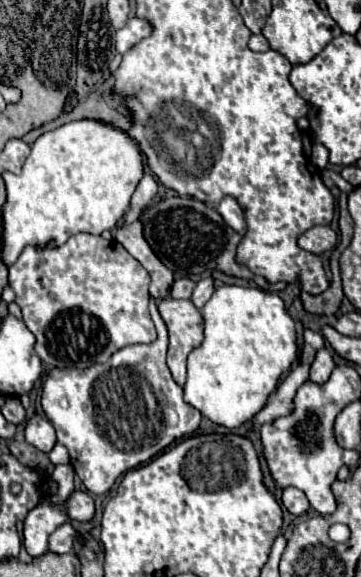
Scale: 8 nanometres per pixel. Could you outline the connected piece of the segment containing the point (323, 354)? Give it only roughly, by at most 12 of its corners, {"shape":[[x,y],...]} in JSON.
{"shape":[[326,348],[310,368],[310,380],[322,384],[334,370],[334,360]]}

